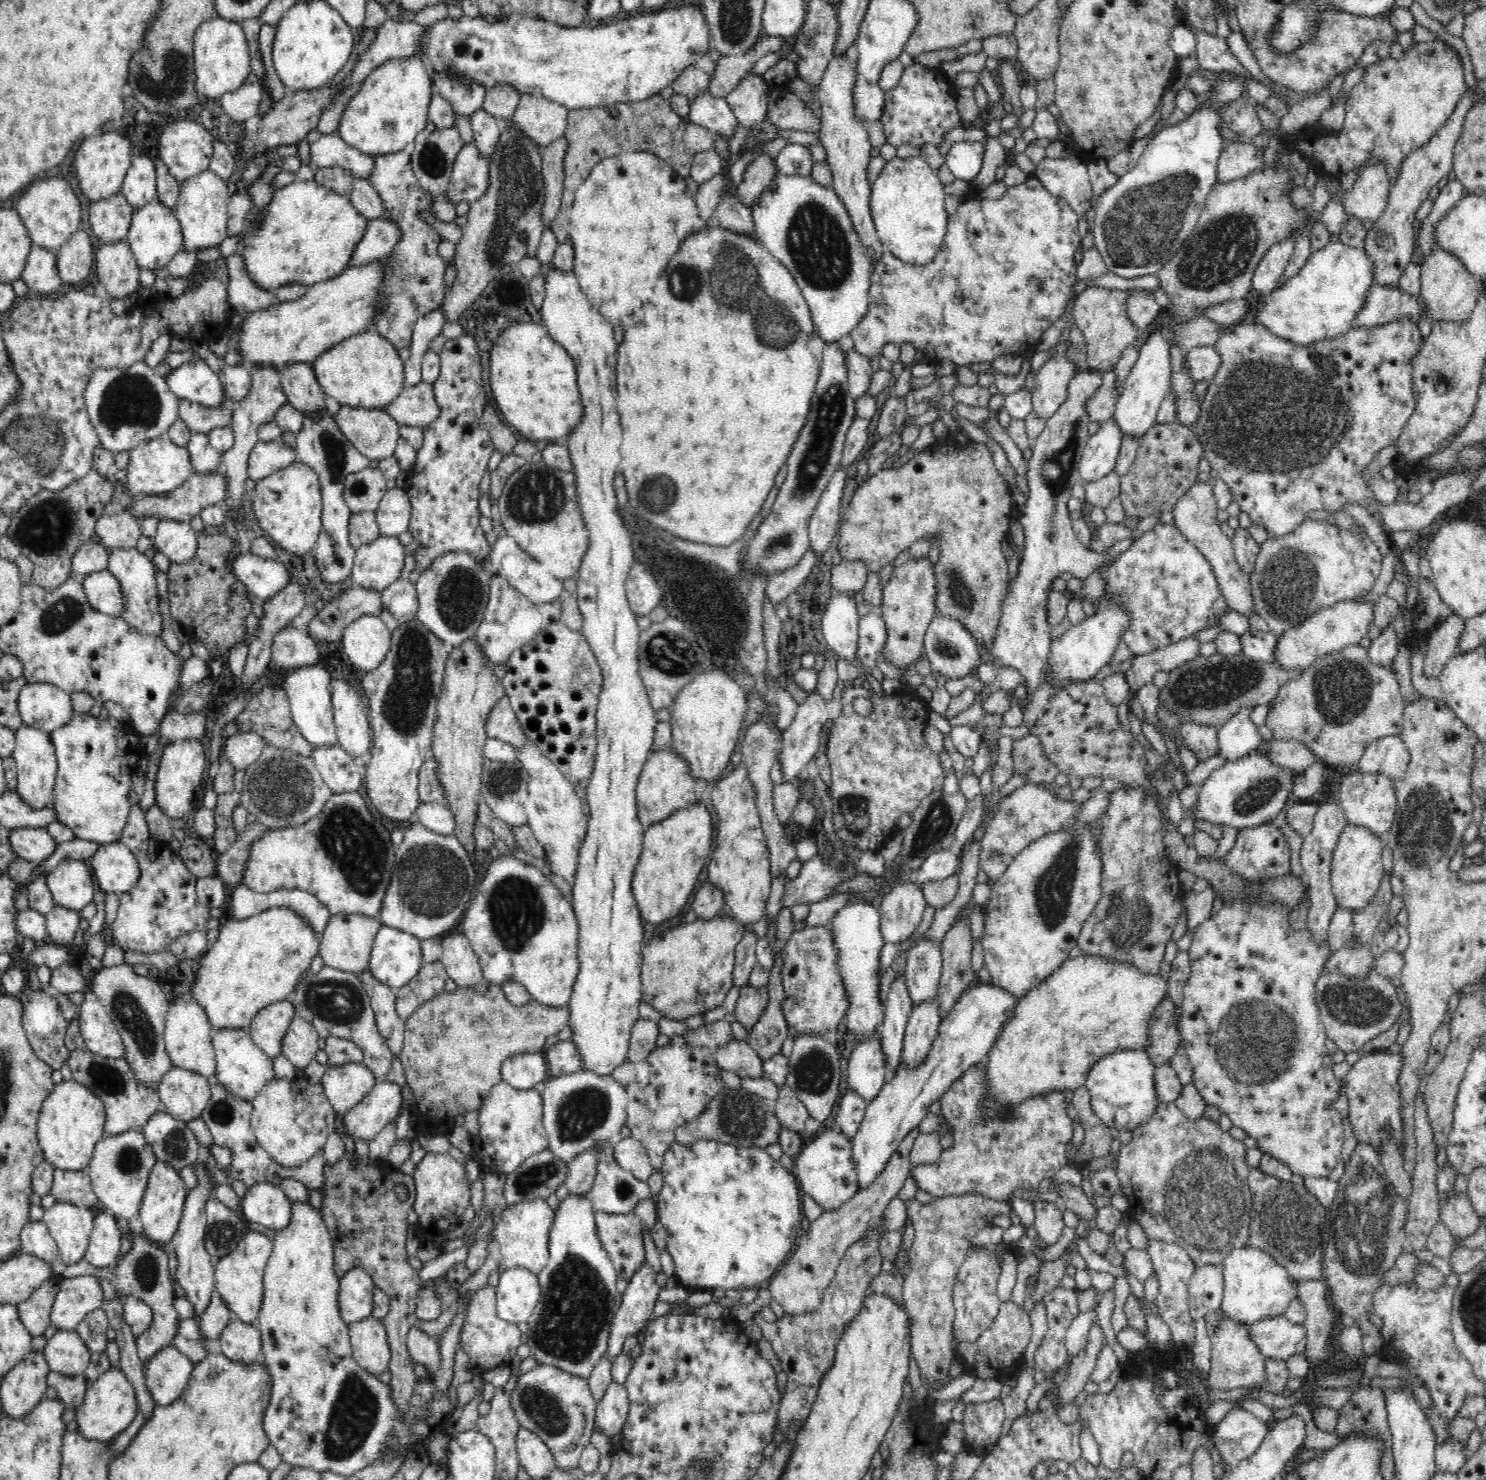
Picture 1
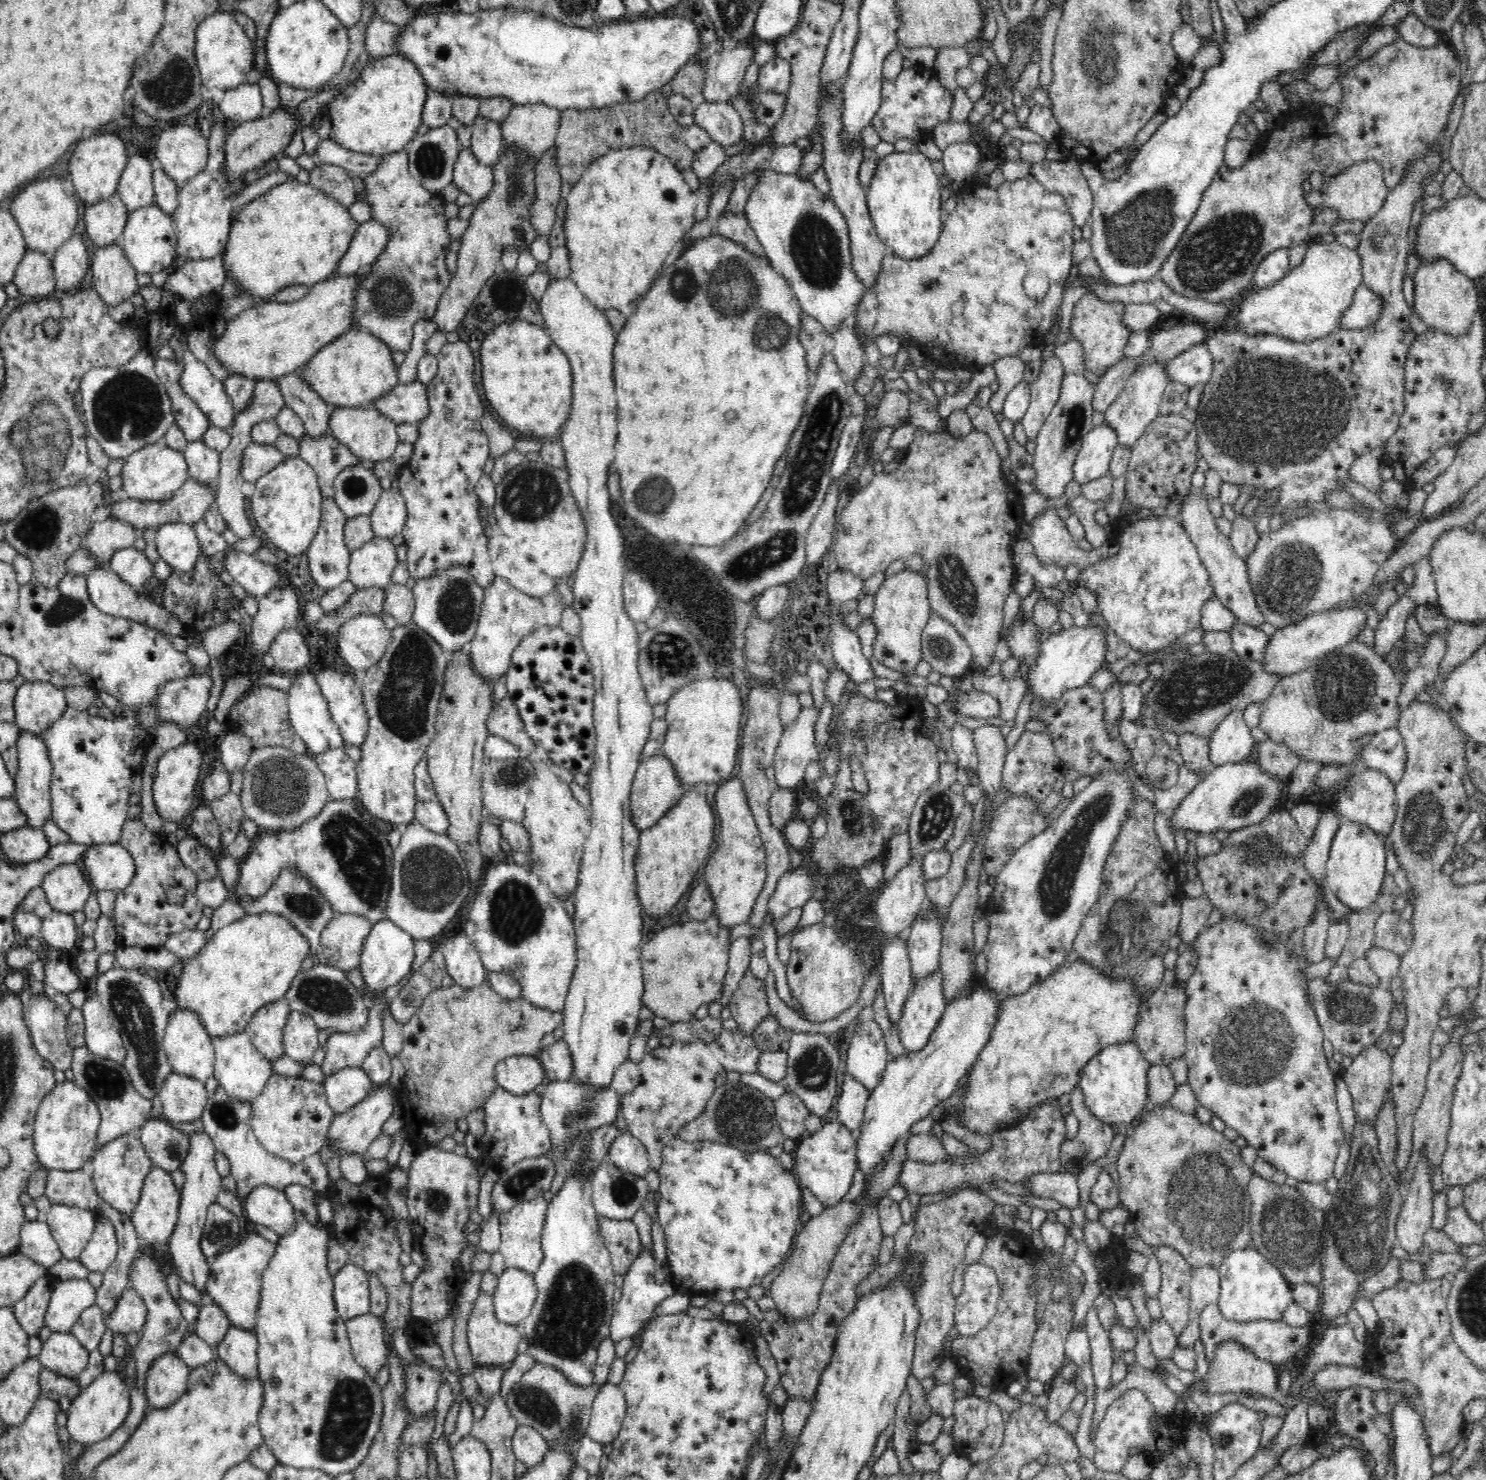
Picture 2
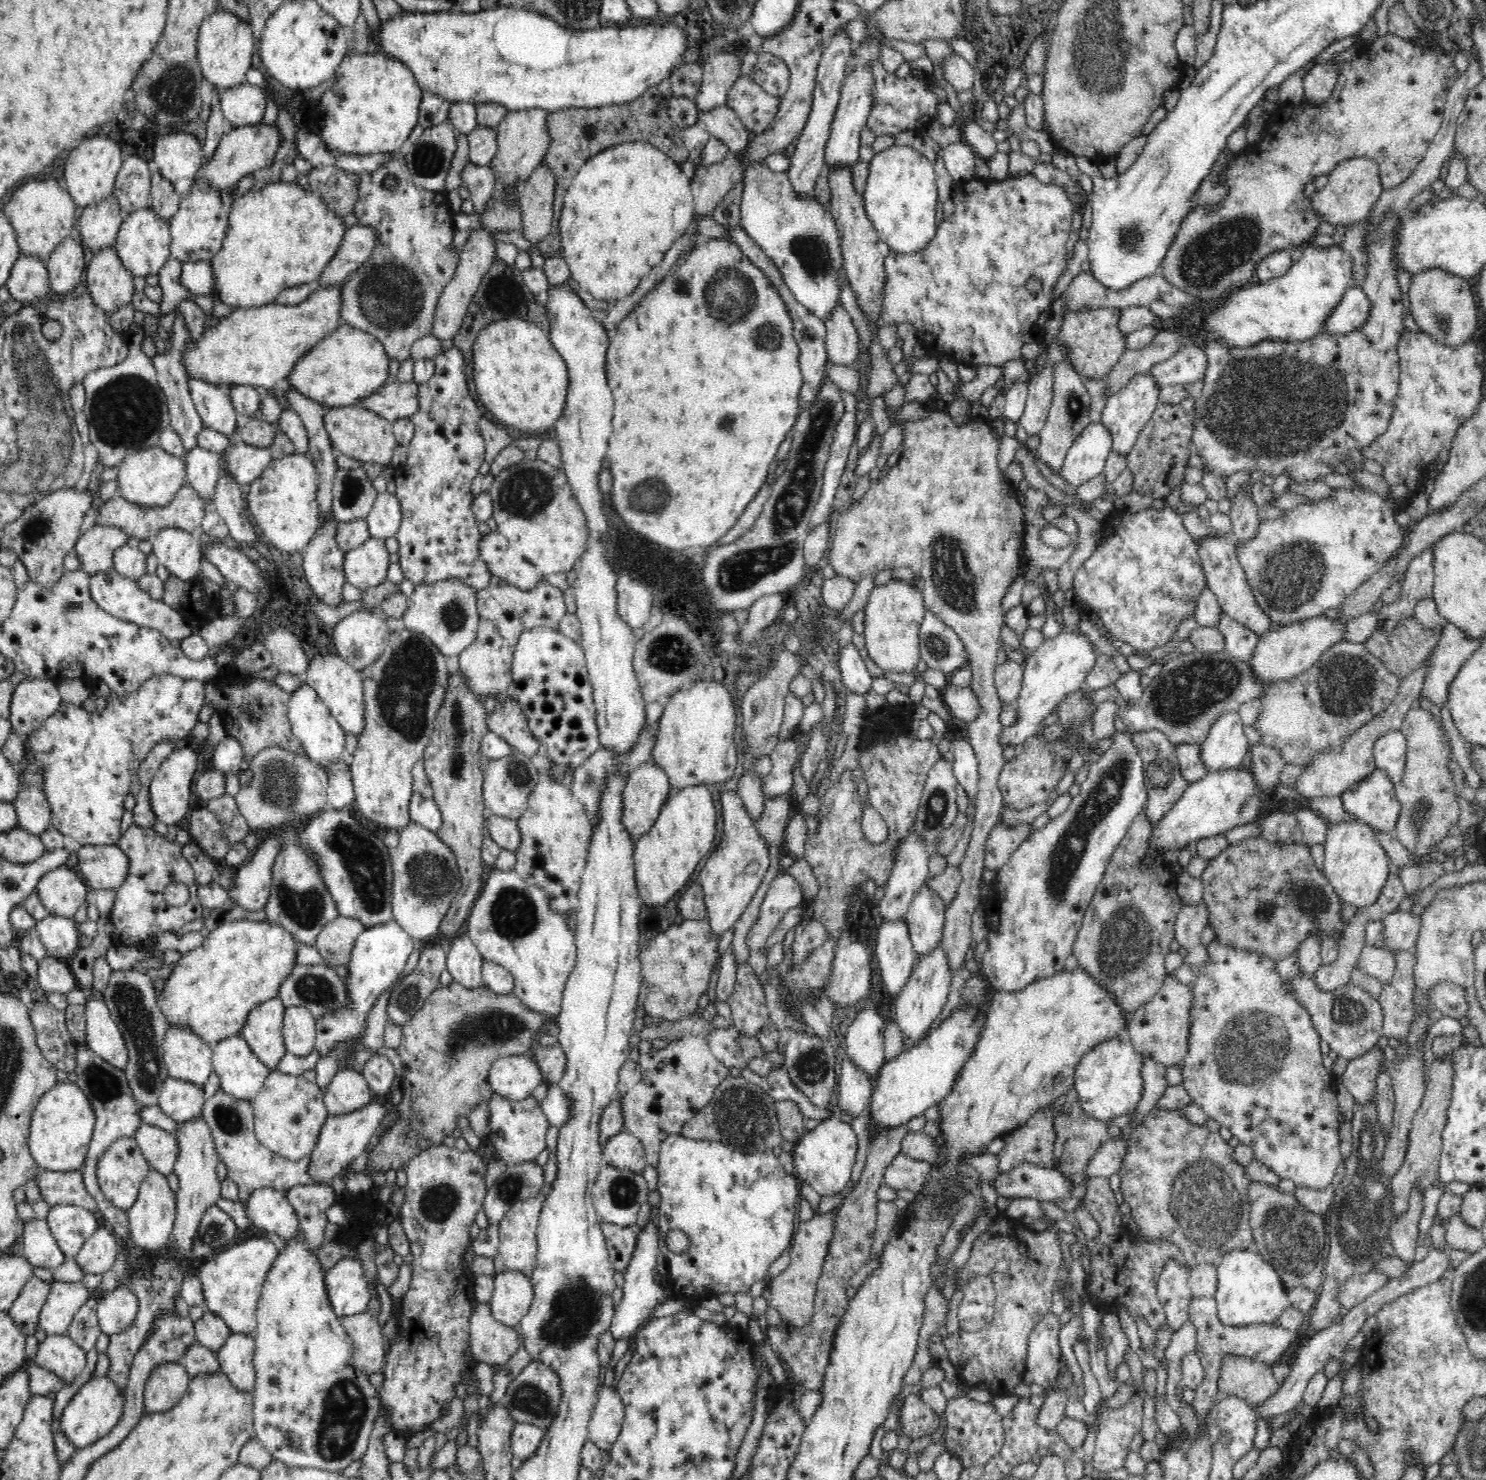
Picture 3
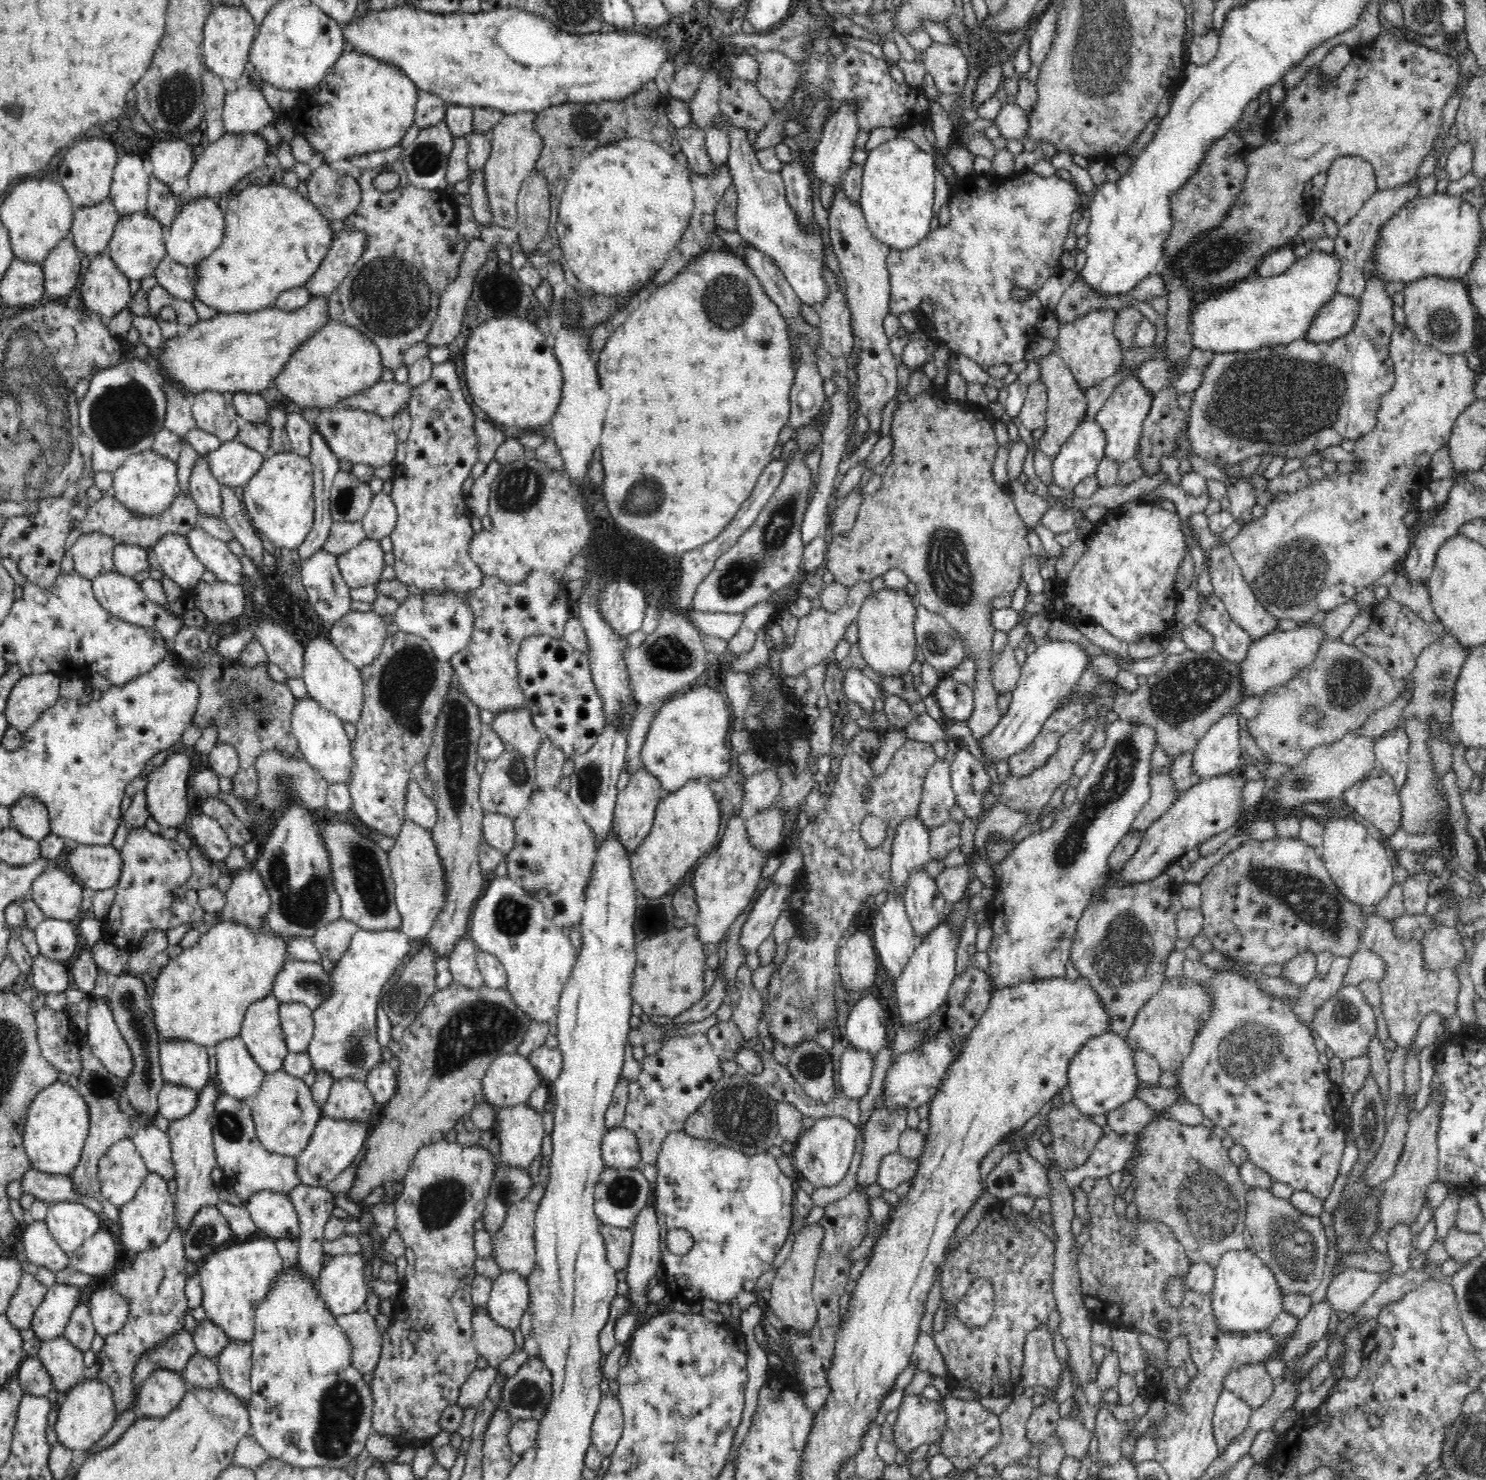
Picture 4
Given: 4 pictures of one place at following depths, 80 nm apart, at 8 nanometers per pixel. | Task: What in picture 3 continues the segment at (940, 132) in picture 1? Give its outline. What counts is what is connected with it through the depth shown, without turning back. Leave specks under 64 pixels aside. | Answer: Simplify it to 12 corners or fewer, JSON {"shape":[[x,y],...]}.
{"shape":[[869,64],[877,136],[924,131],[941,103],[928,77]]}

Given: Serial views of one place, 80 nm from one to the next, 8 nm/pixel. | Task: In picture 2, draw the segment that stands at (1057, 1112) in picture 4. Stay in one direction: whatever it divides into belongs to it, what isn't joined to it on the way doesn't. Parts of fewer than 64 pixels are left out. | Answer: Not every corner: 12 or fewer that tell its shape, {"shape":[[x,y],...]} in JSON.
{"shape":[[1078,1087],[1069,1104],[1080,1126],[1061,1145],[1062,1170],[1078,1176],[1107,1154],[1112,1126],[1086,1110]]}

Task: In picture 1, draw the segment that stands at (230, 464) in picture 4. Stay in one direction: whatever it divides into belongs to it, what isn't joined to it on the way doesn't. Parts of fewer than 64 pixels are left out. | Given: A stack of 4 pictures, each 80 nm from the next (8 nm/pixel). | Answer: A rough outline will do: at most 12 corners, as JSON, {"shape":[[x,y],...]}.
{"shape":[[280,440],[259,441],[247,459],[255,482],[297,460]]}

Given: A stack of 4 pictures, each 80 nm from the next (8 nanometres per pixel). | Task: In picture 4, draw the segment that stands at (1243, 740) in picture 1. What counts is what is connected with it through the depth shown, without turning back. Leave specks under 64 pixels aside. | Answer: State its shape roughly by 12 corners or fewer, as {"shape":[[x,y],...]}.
{"shape":[[1238,712],[1219,718],[1192,752],[1202,781],[1233,774],[1240,757]]}

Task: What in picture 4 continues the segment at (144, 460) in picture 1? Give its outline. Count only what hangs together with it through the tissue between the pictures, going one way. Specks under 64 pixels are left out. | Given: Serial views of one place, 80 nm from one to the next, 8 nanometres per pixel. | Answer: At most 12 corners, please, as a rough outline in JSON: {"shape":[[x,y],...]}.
{"shape":[[150,450],[113,473],[112,496],[155,517],[177,497],[176,462]]}

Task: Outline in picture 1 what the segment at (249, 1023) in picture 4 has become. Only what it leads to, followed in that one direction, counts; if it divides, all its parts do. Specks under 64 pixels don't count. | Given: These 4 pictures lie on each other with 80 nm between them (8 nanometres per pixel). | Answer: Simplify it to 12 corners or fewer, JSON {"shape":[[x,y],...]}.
{"shape":[[287,998],[259,1010],[246,1029],[273,1059],[295,1015]]}

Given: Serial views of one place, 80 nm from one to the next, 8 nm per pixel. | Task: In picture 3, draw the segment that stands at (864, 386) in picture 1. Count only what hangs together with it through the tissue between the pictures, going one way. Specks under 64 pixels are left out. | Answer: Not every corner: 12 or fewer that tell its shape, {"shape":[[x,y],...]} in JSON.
{"shape":[[841,302],[824,318],[834,364],[861,361],[856,327]]}

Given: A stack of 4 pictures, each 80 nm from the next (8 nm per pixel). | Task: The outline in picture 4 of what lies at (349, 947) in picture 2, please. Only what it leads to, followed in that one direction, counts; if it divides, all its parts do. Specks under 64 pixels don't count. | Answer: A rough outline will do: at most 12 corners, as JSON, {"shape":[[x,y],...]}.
{"shape":[[340,918],[316,930],[321,956],[336,961],[358,929]]}

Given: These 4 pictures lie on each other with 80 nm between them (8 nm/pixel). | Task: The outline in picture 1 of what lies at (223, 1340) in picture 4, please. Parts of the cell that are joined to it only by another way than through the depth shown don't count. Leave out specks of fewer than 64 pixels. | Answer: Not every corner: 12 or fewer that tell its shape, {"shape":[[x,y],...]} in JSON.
{"shape":[[215,1290],[197,1324],[203,1337],[219,1338],[234,1314]]}

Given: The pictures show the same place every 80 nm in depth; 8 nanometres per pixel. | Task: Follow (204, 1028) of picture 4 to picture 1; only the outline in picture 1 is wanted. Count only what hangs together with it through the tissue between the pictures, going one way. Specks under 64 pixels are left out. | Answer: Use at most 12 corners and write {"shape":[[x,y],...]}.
{"shape":[[288,909],[225,920],[192,1000],[247,1028],[289,998],[320,938]]}

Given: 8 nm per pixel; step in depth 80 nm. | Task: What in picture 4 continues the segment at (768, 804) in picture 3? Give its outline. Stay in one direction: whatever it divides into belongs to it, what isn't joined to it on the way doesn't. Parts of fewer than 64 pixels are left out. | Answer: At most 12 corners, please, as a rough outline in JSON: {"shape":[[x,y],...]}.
{"shape":[[778,805],[744,820],[750,843],[770,854],[781,844]]}

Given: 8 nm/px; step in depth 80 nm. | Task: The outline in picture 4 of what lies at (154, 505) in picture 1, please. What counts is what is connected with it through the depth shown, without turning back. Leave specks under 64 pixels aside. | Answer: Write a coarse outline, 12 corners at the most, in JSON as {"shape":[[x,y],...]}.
{"shape":[[177,491],[155,517],[135,516],[112,495],[88,508],[82,530],[115,544],[156,545],[186,535],[201,515],[191,491]]}

